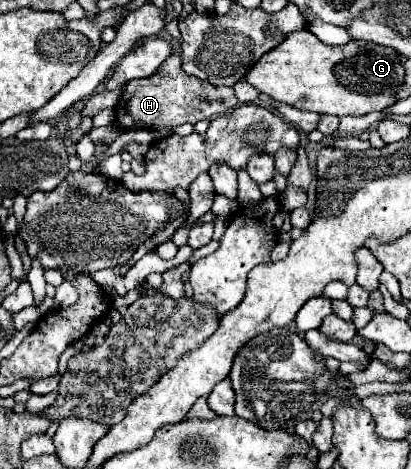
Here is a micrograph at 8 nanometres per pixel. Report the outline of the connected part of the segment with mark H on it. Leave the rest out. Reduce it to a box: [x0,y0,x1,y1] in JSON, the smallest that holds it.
[117,54,237,130]

